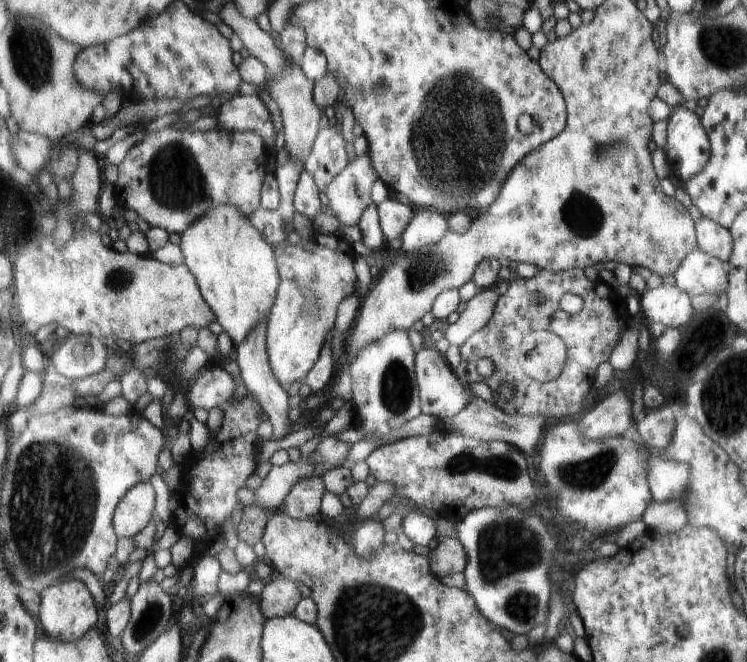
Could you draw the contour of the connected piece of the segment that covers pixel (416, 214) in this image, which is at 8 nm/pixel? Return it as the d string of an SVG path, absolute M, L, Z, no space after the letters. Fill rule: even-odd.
M414 208L406 230L402 233L400 253L413 253L422 246L436 244L449 230L447 216L432 209Z

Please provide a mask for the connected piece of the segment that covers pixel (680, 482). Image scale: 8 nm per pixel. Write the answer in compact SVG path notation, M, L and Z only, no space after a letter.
M653 451L649 463L649 486L656 503L680 499L689 486L687 465L664 461L659 458L657 451Z

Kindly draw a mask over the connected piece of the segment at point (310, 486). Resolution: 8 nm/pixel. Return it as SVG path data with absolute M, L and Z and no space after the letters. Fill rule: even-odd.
M320 475L302 477L287 492L283 512L297 519L312 519L321 512L321 498L326 491Z

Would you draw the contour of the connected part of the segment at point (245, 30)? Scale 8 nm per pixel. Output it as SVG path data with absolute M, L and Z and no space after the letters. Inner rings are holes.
M229 2L222 7L220 12L222 20L228 23L234 31L234 34L243 42L252 56L259 58L267 66L267 81L265 82L266 90L276 101L283 118L283 128L285 138L285 149L289 157L296 163L302 164L304 170L305 158L311 154L311 149L317 140L318 120L320 120L320 110L314 102L313 82L306 78L303 70L298 65L294 65L274 44L270 34L262 32L260 26L254 19L246 18L235 5L235 2Z

